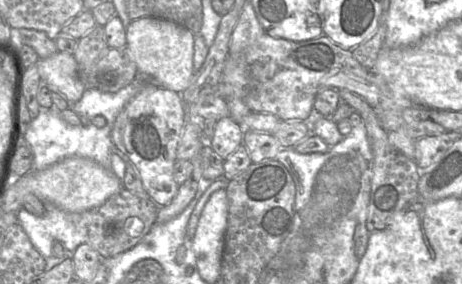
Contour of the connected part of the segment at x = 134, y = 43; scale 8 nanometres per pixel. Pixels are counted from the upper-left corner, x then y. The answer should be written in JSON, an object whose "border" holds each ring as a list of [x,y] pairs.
{"border":[[[153,17],[132,21],[127,27],[127,45],[130,58],[136,63],[138,72],[153,76],[163,88],[181,94],[186,90],[195,74],[193,70],[195,35],[187,28],[171,21]]]}

